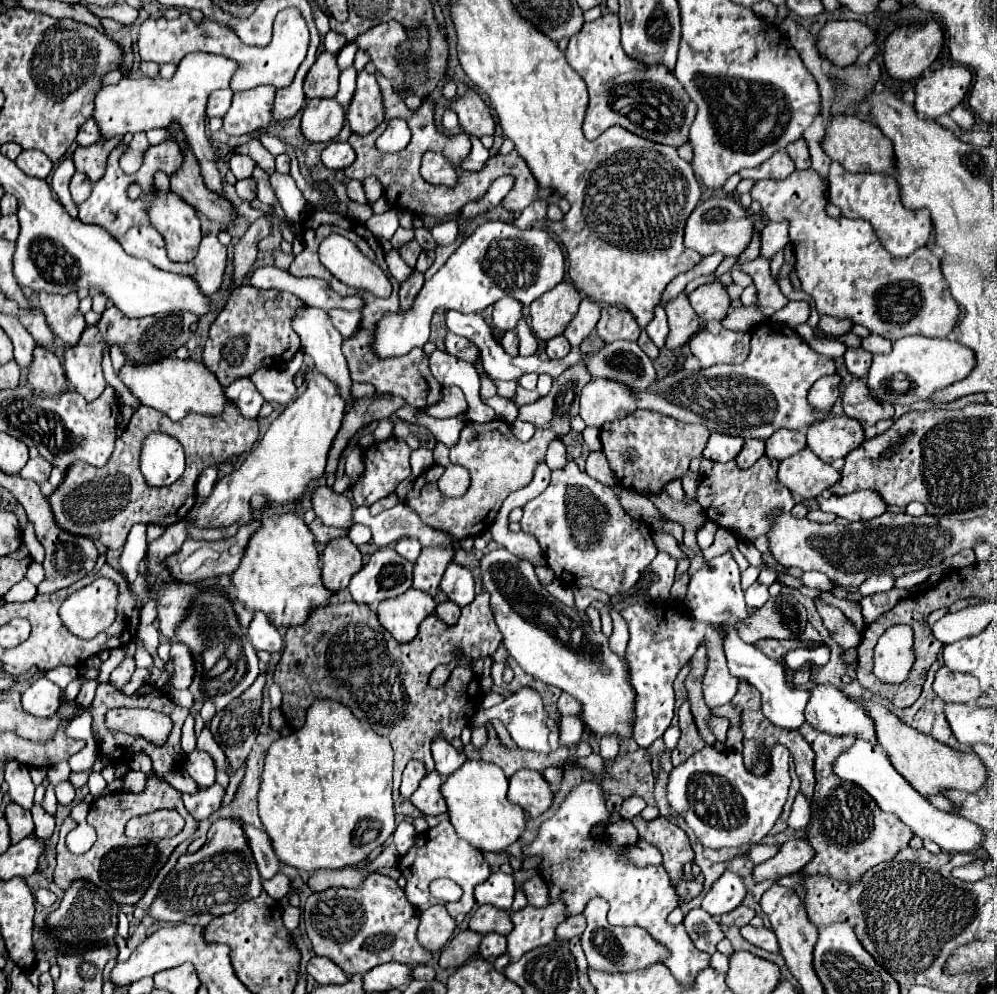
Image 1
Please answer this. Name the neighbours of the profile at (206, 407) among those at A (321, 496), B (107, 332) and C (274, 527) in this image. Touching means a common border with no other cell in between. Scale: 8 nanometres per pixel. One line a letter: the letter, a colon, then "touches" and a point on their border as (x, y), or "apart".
A: apart
B: touches (149, 362)
C: apart

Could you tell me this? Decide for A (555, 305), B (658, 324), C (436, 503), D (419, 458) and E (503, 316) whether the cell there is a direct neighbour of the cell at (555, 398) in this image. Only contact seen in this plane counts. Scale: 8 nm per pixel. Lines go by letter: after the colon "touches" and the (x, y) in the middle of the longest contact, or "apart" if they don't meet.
A: apart
B: apart
C: touches (550, 429)
D: apart
E: apart

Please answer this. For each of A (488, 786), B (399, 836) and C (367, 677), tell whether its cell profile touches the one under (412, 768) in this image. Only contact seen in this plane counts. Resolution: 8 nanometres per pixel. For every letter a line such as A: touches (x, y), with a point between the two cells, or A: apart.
A: apart
B: apart
C: touches (417, 760)

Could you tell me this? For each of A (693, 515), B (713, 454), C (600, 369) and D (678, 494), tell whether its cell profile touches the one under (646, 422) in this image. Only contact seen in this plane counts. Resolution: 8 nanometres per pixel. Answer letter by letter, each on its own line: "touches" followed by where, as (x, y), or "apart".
A: touches (653, 492)
B: touches (705, 445)
C: apart
D: touches (671, 480)

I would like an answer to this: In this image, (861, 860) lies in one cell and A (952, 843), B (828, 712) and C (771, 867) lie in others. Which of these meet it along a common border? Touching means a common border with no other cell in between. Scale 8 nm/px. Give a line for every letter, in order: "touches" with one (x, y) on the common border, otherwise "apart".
A: touches (866, 792)
B: touches (829, 733)
C: touches (813, 855)

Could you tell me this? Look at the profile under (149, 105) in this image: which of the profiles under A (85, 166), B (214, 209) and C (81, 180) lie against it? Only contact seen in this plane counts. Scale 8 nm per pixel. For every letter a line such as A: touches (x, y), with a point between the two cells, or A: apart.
A: touches (110, 138)
B: touches (196, 159)
C: apart

